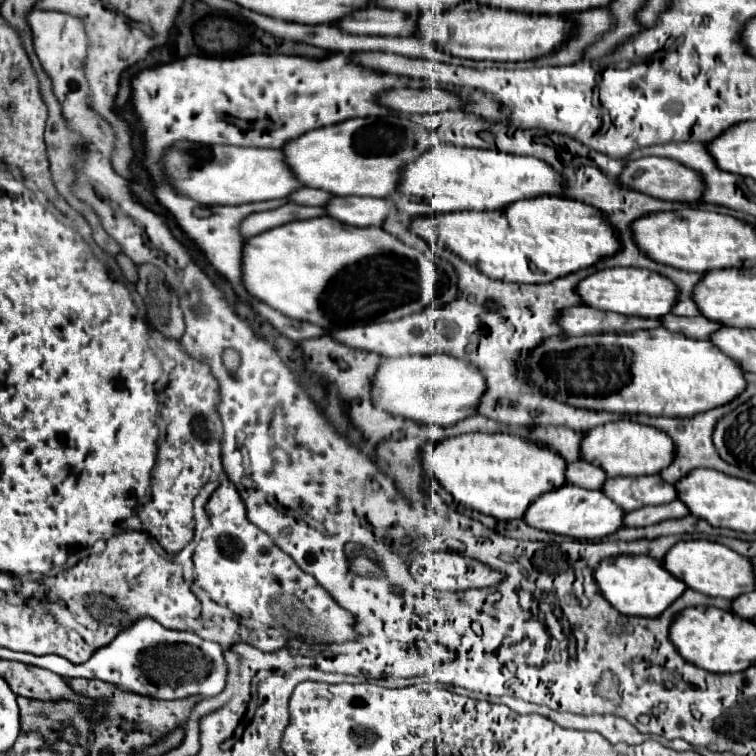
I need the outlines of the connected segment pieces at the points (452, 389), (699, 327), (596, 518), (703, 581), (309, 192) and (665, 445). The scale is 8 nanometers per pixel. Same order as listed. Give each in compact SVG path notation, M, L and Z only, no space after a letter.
M446 354L386 358L372 378L372 396L376 408L390 416L406 418L420 424L452 426L458 420L476 414L476 404L482 392L482 374L466 360Z
M666 314L660 318L664 328L670 328L670 332L682 332L684 336L696 338L696 340L706 340L712 332L716 332L720 328L718 322L706 320L704 316L677 316L675 314Z
M564 484L554 492L546 492L546 496L538 496L538 500L534 500L534 504L530 504L530 508L526 510L524 522L532 528L562 534L576 540L596 540L616 532L622 526L622 518L624 518L622 508L616 506L612 500L608 500L602 492Z
M682 540L674 544L664 556L662 566L666 566L672 576L678 576L678 580L682 580L688 588L706 596L722 596L722 598L734 600L740 594L754 590L752 562L732 552L730 548L710 540L688 540L688 542Z
M298 188L298 192L292 192L288 196L290 202L302 204L302 206L324 206L330 198L332 198L332 194L328 194L324 190L314 190L314 188Z
M618 420L618 422L608 422L598 428L592 428L590 432L582 434L580 440L580 458L602 468L606 476L642 476L634 472L644 472L646 474L658 474L662 468L666 468L672 462L674 454L674 442L656 428L628 422L628 420Z

